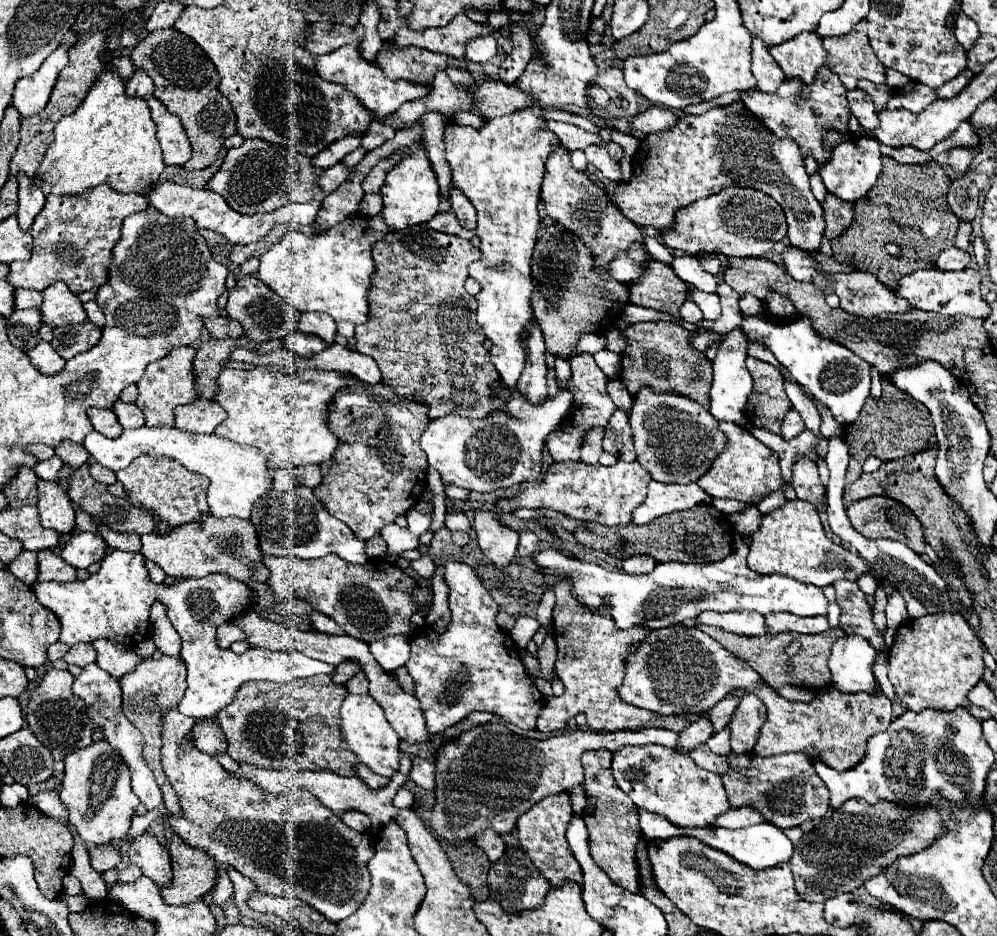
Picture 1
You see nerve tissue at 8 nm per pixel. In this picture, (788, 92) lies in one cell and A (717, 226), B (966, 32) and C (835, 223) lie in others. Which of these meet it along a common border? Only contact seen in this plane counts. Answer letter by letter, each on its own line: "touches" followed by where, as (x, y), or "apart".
A: apart
B: apart
C: apart

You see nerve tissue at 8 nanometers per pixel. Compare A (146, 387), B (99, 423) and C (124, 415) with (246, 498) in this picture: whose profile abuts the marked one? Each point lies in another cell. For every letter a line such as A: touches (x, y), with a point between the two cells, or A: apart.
A: touches (159, 426)
B: touches (107, 436)
C: touches (134, 427)

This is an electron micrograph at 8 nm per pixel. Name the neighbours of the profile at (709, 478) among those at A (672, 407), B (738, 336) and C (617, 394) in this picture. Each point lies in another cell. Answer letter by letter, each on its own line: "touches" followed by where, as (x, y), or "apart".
A: touches (718, 453)
B: touches (733, 422)
C: apart

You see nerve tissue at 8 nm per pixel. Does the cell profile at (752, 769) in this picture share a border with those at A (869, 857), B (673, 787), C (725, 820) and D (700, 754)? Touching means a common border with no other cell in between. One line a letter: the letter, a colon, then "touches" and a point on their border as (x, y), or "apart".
A: touches (823, 816)
B: touches (726, 792)
C: touches (754, 810)
D: touches (727, 765)

